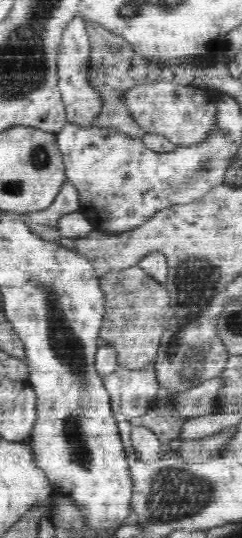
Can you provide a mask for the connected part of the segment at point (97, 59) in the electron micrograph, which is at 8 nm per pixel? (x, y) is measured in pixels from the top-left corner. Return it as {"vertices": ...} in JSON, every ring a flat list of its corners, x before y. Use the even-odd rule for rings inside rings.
{"vertices":[[87,20,85,22,86,32,91,42,90,71,94,73,93,87,97,89,103,97,103,112,99,120,94,123,95,127,113,127,122,130,125,134,133,137,142,137,146,132,137,123,137,119,131,115,131,109,127,105,126,96,133,88,141,86,155,86,155,84,177,84,178,86,190,86,197,76,197,66,193,64,181,64,181,66,171,66,164,68,152,64,143,66,147,60,139,57,131,47,131,44,120,34,105,28,98,22]]}

